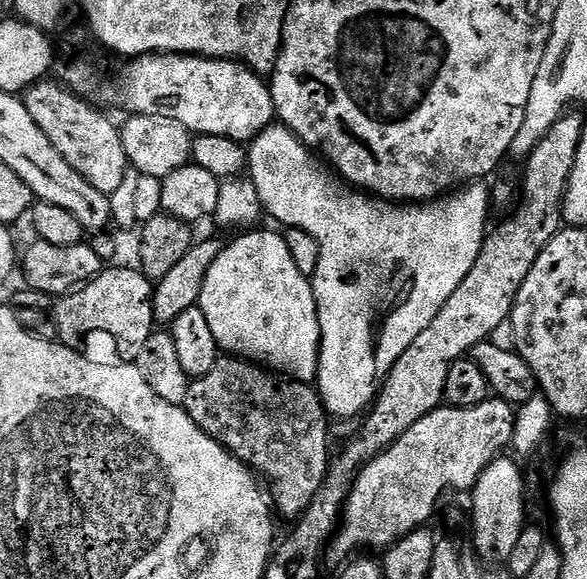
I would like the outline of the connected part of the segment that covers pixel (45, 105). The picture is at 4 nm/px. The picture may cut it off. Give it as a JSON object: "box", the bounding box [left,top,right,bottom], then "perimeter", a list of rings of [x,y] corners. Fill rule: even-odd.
{"box":[23,79,130,195],"perimeter":[[[49,79],[30,85],[23,97],[27,111],[31,119],[35,119],[43,135],[51,139],[59,155],[67,159],[67,163],[71,163],[71,167],[75,167],[75,171],[79,171],[79,175],[83,175],[83,179],[87,179],[87,183],[95,187],[95,191],[112,195],[119,191],[119,183],[123,183],[130,168],[118,126],[113,126],[100,113],[102,110],[94,107],[84,97],[78,97],[68,88],[58,85],[52,85]]]}

